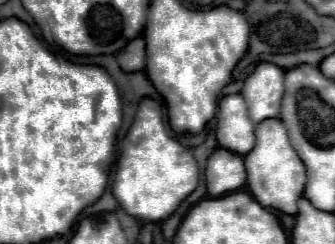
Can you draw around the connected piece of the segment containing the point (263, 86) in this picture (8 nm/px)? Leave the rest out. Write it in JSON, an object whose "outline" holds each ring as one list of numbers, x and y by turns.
{"outline":[[262,62,248,76,242,88,242,96,248,104,252,122,262,122,266,118,280,116,280,100,284,96,284,70]]}

